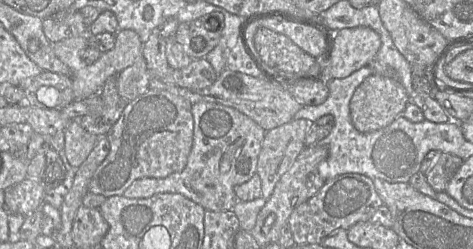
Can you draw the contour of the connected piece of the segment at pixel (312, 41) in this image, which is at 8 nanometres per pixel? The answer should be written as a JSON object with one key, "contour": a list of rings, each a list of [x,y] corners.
{"contour":[[[266,18],[251,23],[245,32],[247,44],[255,55],[257,55],[257,51],[254,36],[260,28],[267,28],[289,37],[296,45],[315,59],[321,59],[326,52],[326,38],[318,28],[280,18]]]}

